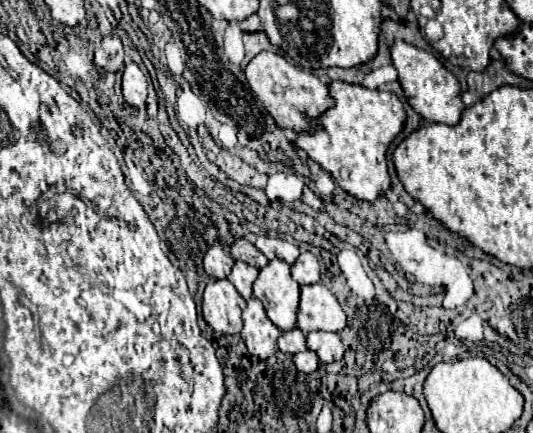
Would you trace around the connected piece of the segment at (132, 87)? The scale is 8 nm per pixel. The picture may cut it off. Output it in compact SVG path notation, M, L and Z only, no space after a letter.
M132 62L126 64L124 74L122 74L122 92L124 92L124 100L130 106L144 106L146 104L146 76L142 74L142 70Z

